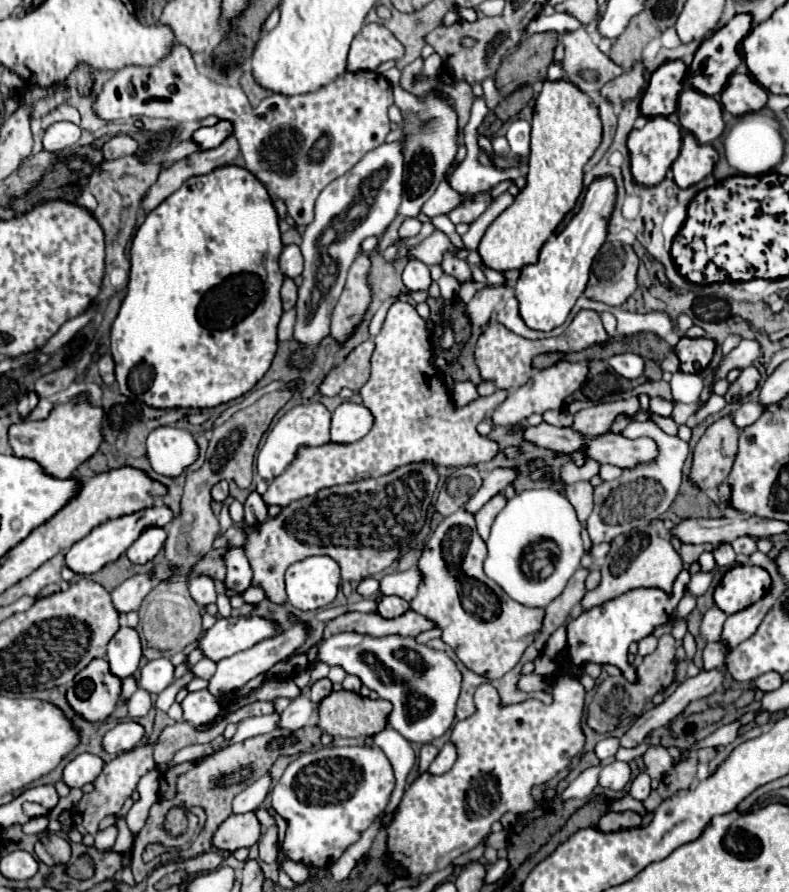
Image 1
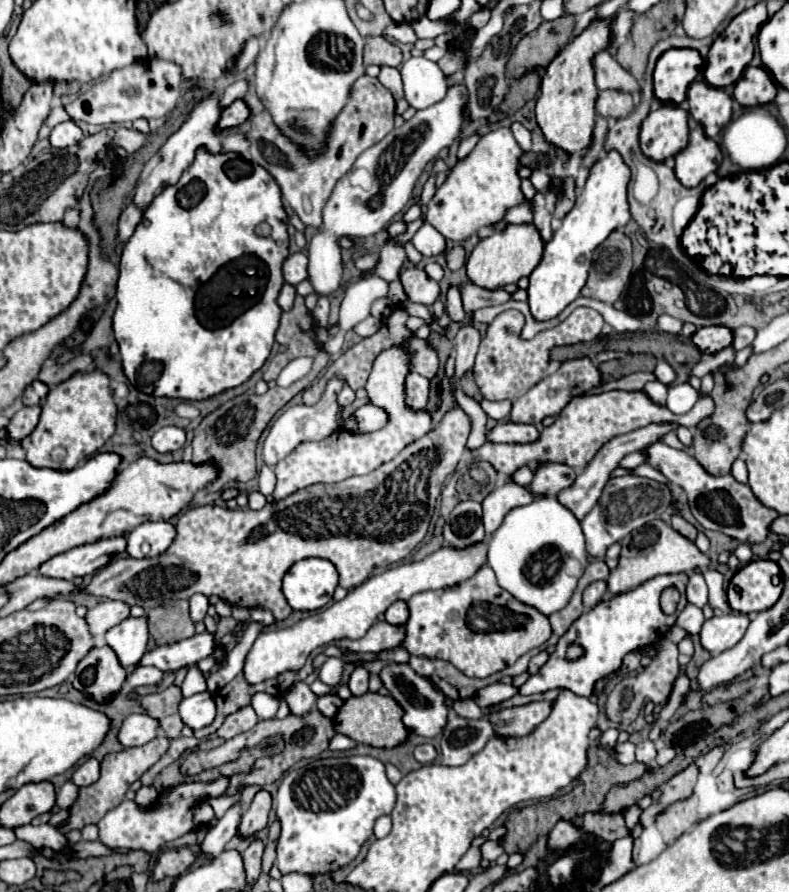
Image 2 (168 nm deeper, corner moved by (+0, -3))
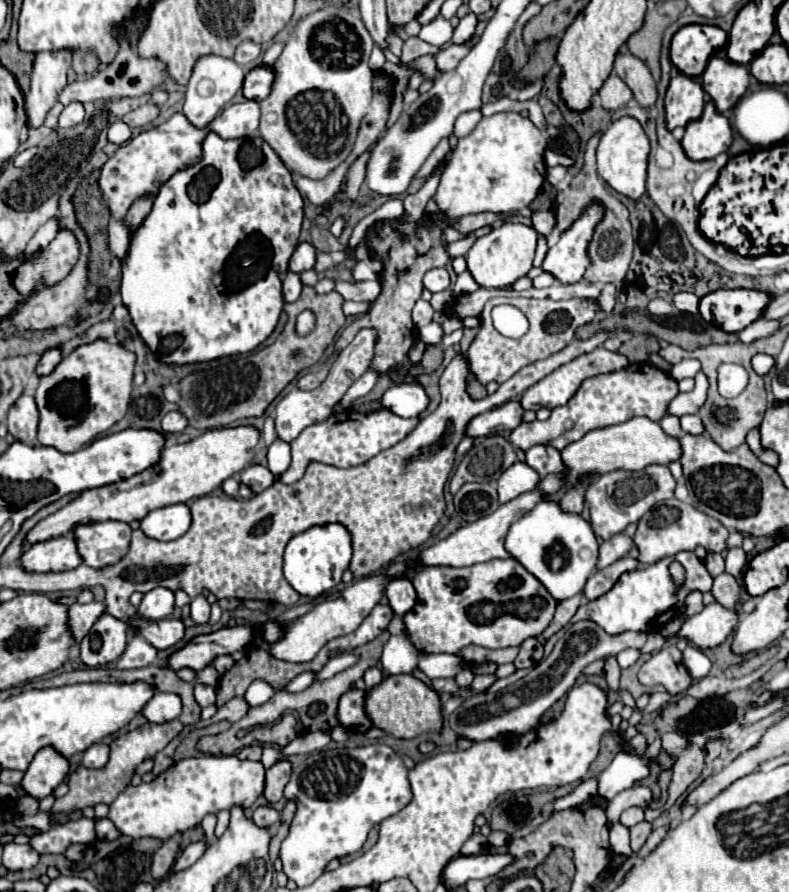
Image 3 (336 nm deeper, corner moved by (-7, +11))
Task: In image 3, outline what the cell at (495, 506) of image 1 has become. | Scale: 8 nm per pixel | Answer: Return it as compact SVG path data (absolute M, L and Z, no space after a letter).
M516 461L498 479L498 501L508 503L508 501L516 499L522 493L534 491L538 487L538 483L540 483L538 473L532 467L528 467L526 463Z

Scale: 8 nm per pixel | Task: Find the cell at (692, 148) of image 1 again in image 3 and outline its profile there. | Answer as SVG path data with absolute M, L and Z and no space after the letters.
M706 103L702 117L686 125L682 149L692 161L706 161L728 151L730 143L732 129L728 119L716 111L714 103Z

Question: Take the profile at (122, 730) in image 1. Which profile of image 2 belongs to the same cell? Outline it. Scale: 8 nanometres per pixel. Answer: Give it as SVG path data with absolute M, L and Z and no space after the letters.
M139 713L139 715L129 715L119 731L119 741L123 747L137 747L137 745L145 745L151 739L155 739L159 729L159 721L153 719L147 713Z

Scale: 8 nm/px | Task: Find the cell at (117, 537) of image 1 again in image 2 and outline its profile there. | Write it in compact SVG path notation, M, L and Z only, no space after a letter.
M125 535L119 539L103 539L103 543L91 543L91 547L75 547L75 551L65 551L45 561L39 567L39 575L67 581L93 575L97 569L105 567L115 553L123 553L126 547Z

